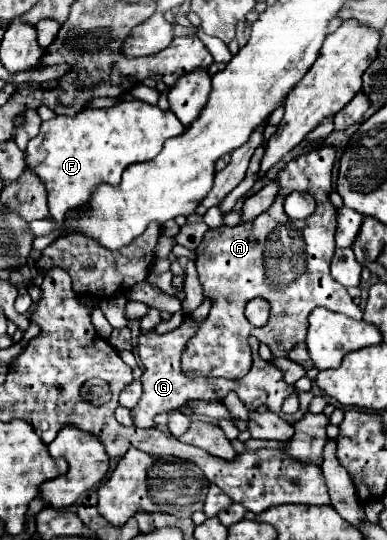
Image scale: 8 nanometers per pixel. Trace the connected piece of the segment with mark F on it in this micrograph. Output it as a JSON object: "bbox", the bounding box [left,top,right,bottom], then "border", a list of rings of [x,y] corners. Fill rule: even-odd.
{"bbox":[25,100,185,222],"border":[[[131,100],[111,108],[85,108],[75,116],[55,116],[41,124],[41,132],[25,150],[27,168],[35,170],[49,194],[49,212],[57,222],[63,222],[69,210],[85,204],[95,184],[119,184],[121,174],[129,164],[155,158],[163,142],[185,132],[185,126],[171,110]]]}

